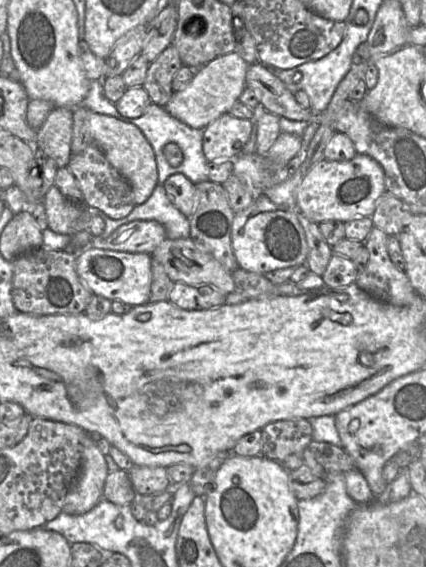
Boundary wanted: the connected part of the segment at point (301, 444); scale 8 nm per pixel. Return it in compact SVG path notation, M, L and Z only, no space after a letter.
M307 419L280 420L267 424L261 429L261 435L261 455L283 462L313 441L313 428Z

